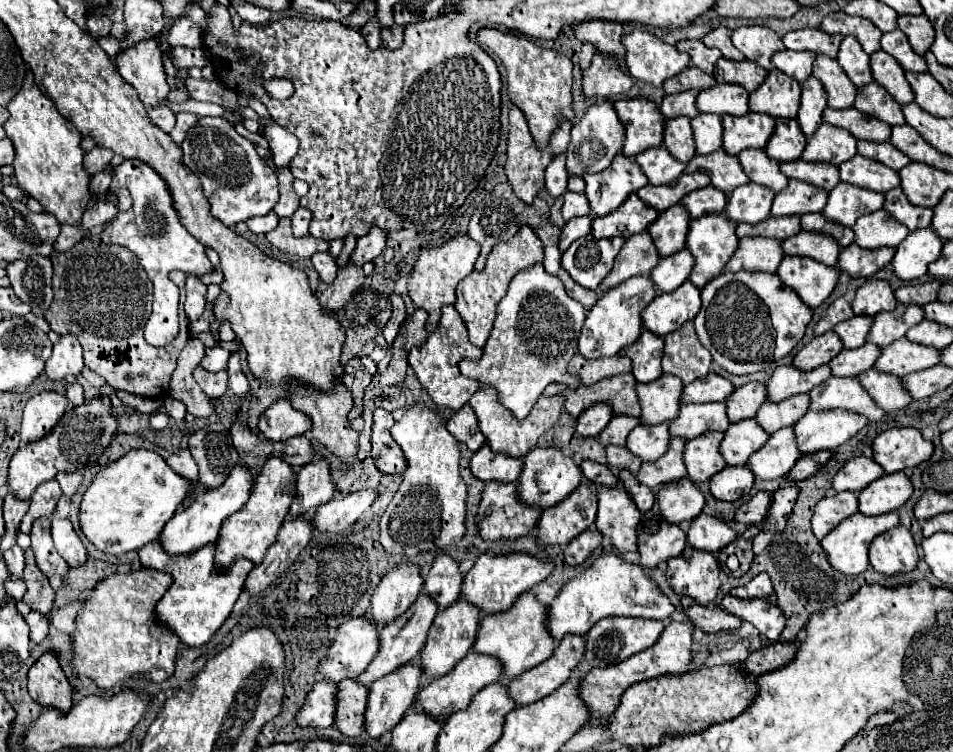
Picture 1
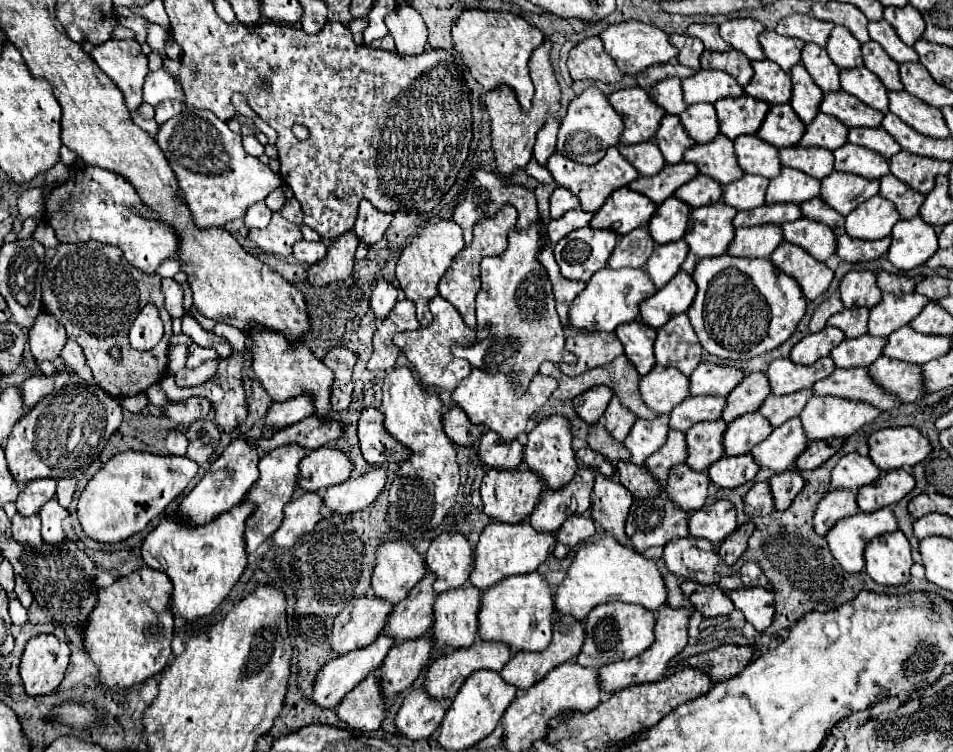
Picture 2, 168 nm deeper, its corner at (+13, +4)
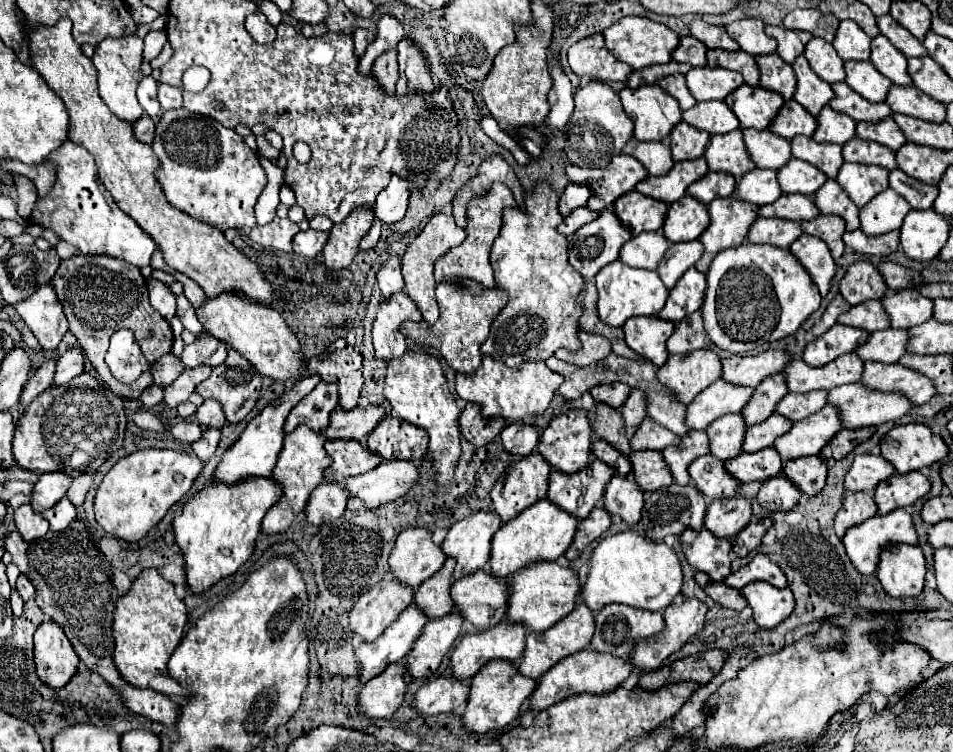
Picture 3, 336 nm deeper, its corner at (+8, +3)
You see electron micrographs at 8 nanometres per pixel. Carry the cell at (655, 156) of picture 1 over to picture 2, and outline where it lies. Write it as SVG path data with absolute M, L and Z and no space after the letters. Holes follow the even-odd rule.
M645 141L637 145L617 145L617 149L641 175L651 177L665 167L665 157L661 155L655 141Z

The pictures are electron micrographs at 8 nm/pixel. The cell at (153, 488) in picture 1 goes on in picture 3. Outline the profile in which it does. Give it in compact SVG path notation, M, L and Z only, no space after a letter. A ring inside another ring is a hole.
M156 448L138 450L118 460L96 488L96 522L110 536L116 536L126 542L138 542L164 518L168 508L190 490L202 466L204 462L200 462L194 454Z

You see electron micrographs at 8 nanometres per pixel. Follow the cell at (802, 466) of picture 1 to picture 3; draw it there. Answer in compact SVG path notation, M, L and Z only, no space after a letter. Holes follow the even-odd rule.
M840 430L820 452L824 460L840 460L844 458L858 442L860 442L860 430Z

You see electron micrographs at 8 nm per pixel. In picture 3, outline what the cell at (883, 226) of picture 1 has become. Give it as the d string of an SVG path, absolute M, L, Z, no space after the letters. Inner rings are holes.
M892 188L874 196L860 210L860 230L868 236L880 236L902 226L904 216L910 212L910 204Z

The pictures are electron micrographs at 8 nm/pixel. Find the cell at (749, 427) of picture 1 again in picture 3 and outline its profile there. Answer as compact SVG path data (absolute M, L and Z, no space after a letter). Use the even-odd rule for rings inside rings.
M772 414L758 426L748 426L742 452L758 452L762 448L770 448L778 436L790 430L790 426L792 422L780 414Z

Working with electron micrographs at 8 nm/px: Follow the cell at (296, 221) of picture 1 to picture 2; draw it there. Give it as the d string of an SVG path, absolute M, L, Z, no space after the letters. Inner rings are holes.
M295 197L287 199L287 203L285 203L283 209L281 209L281 215L283 215L287 221L295 223L295 225L301 225L301 223L303 223L303 211L301 211L301 205L299 205L299 201L297 201Z

